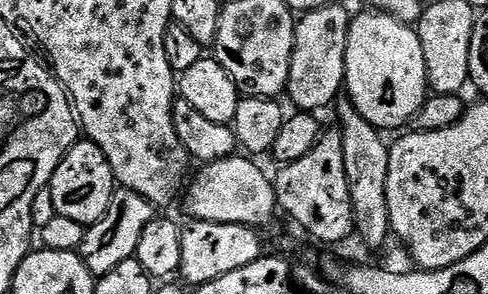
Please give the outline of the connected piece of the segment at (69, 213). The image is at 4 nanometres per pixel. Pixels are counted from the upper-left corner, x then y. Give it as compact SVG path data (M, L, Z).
M80 138L63 156L63 161L51 176L49 185L53 194L53 206L57 216L73 218L73 222L81 222L84 226L96 224L109 210L109 202L117 191L115 175L109 166L109 158L101 154L101 146L93 141Z

